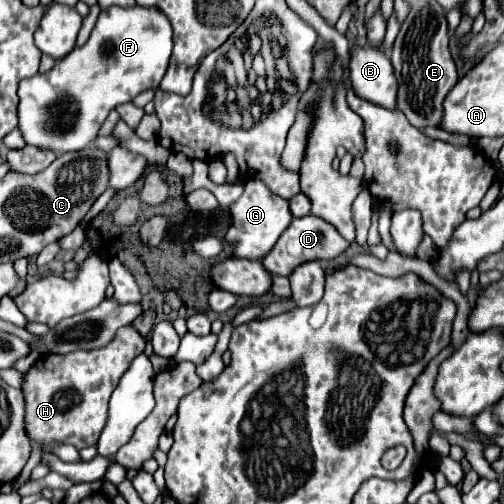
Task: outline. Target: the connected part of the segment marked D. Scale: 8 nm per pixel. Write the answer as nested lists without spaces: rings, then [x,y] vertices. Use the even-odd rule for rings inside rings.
[[[305,216],[305,218],[293,218],[287,226],[287,232],[277,240],[275,248],[261,260],[263,268],[267,268],[273,276],[289,276],[299,264],[309,260],[331,260],[339,256],[343,250],[347,250],[349,242],[325,220],[317,216]]]

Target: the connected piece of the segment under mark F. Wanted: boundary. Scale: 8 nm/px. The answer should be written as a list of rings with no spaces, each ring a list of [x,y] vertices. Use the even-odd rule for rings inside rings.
[[[111,6],[103,10],[97,18],[97,24],[85,46],[75,48],[63,60],[57,60],[55,66],[47,74],[35,74],[29,80],[19,84],[19,130],[27,144],[49,148],[55,154],[75,152],[87,148],[107,118],[107,114],[123,102],[131,102],[137,94],[149,88],[157,88],[173,50],[173,30],[167,16],[157,8],[119,8]]]

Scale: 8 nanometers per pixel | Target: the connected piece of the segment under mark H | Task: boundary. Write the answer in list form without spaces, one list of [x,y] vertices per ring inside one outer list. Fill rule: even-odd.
[[[119,328],[115,340],[105,348],[91,352],[71,352],[71,354],[45,354],[23,374],[23,394],[25,394],[25,432],[29,440],[39,442],[41,448],[51,448],[51,444],[73,444],[77,450],[97,444],[99,434],[107,420],[107,404],[113,388],[119,384],[121,376],[127,372],[131,360],[145,348],[145,338],[133,328]]]

